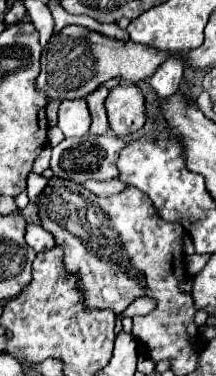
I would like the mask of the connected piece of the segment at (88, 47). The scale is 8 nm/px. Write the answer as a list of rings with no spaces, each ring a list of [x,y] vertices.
[[[68,25],[60,33],[54,33],[42,51],[42,71],[38,77],[38,87],[46,91],[48,99],[78,99],[92,93],[96,87],[112,77],[122,77],[126,83],[136,83],[150,77],[168,53],[150,49],[138,43],[124,43],[108,39],[86,27]]]

